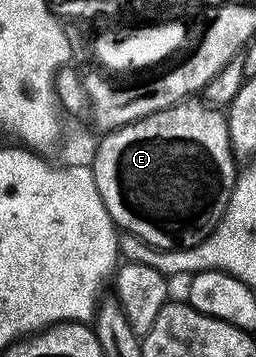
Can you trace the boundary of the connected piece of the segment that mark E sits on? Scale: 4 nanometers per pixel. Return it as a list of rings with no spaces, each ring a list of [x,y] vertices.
[[[190,98],[185,103],[176,104],[174,108],[163,110],[151,118],[129,124],[125,128],[120,128],[117,132],[108,133],[100,141],[98,156],[95,158],[92,169],[95,186],[99,186],[99,194],[118,229],[130,236],[137,236],[144,244],[150,244],[152,248],[160,248],[162,252],[198,248],[207,238],[211,238],[211,234],[219,227],[222,218],[227,214],[227,206],[231,202],[231,194],[235,190],[239,175],[239,165],[231,150],[231,130],[229,129],[228,115],[220,107],[212,107],[197,98]]]

